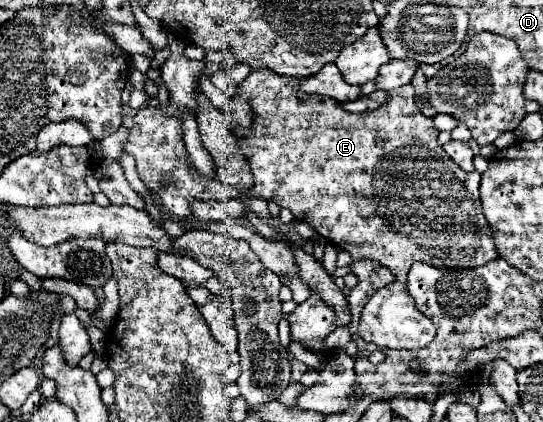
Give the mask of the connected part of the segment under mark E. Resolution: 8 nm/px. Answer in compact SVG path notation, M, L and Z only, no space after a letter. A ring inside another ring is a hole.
M261 69L261 71L251 71L251 75L239 83L239 91L237 95L229 101L233 107L231 119L235 123L233 129L233 137L237 141L239 151L245 155L247 163L251 165L251 173L255 177L253 187L248 190L248 197L259 197L265 201L275 201L281 207L287 207L297 221L305 221L309 223L321 237L329 239L335 247L345 249L351 253L353 259L373 259L379 261L381 265L389 267L391 273L397 275L407 275L409 267L415 261L423 261L435 267L449 267L449 269L457 269L457 267L481 267L493 259L497 259L497 251L491 239L491 227L481 211L481 201L479 201L479 179L481 175L477 171L473 173L465 173L461 171L461 167L457 167L449 155L443 151L443 147L437 143L437 135L439 131L433 127L433 121L429 117L425 117L417 103L415 103L415 91L411 87L411 83L407 83L405 87L399 87L397 91L389 91L389 99L387 105L379 107L377 111L369 111L369 113L349 113L343 109L341 103L323 97L323 95L307 95L299 89L299 85L305 79L289 79L285 75L277 75L275 71L269 69Z

